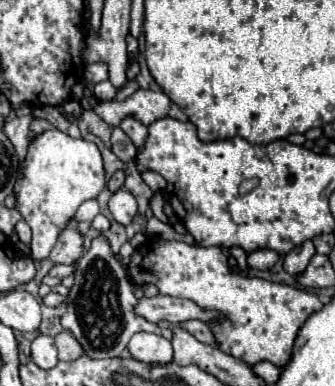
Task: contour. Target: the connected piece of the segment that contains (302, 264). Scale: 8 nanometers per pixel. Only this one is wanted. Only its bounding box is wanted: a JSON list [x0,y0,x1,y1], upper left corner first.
[284,241,316,277]

